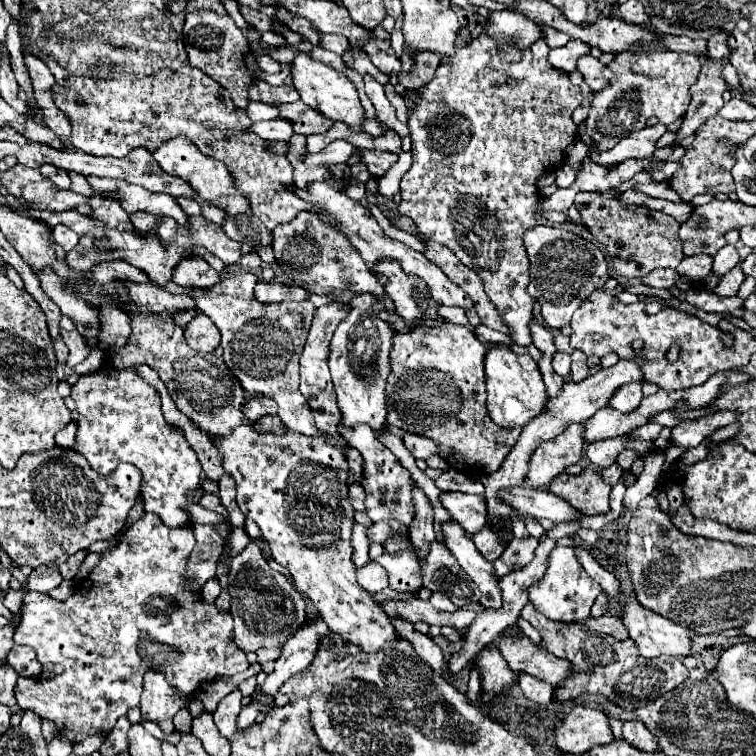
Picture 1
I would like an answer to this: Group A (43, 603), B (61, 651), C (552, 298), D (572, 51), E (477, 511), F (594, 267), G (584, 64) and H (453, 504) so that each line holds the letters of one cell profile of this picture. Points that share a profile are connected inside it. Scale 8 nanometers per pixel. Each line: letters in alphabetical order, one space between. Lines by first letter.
A B
C F
D
E H
G

